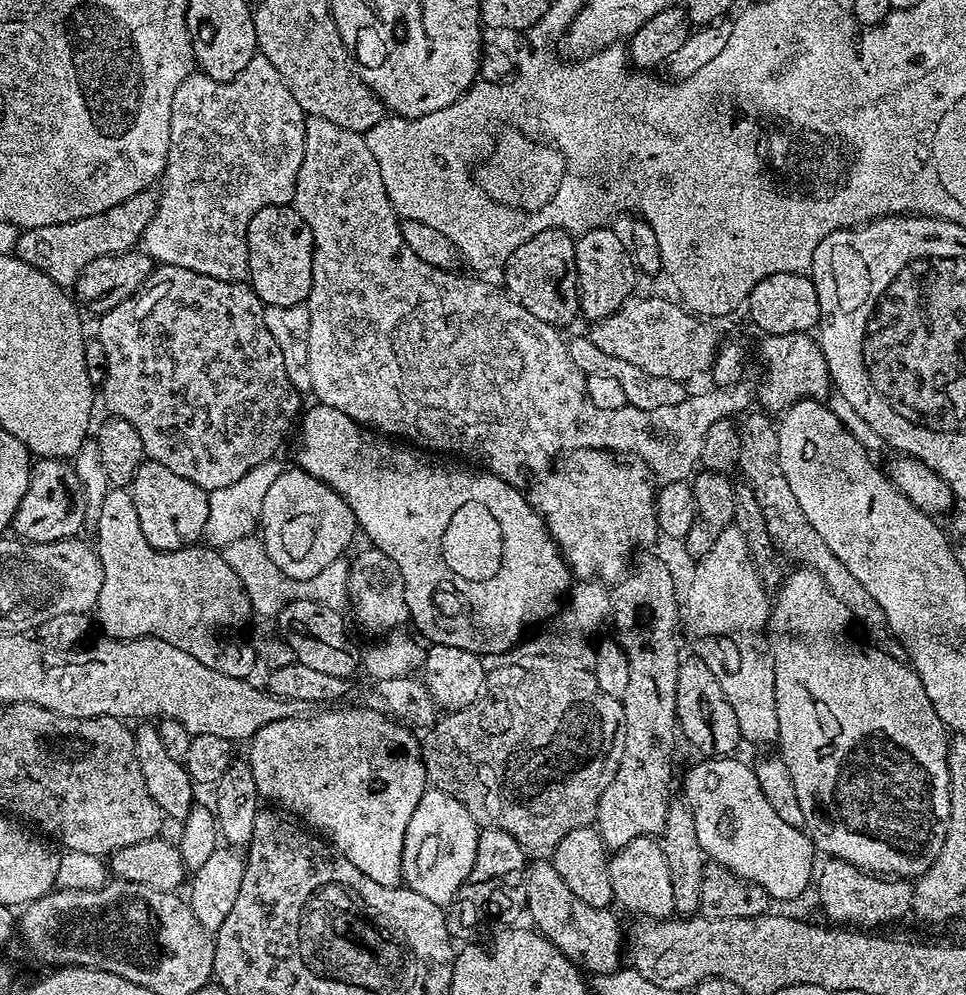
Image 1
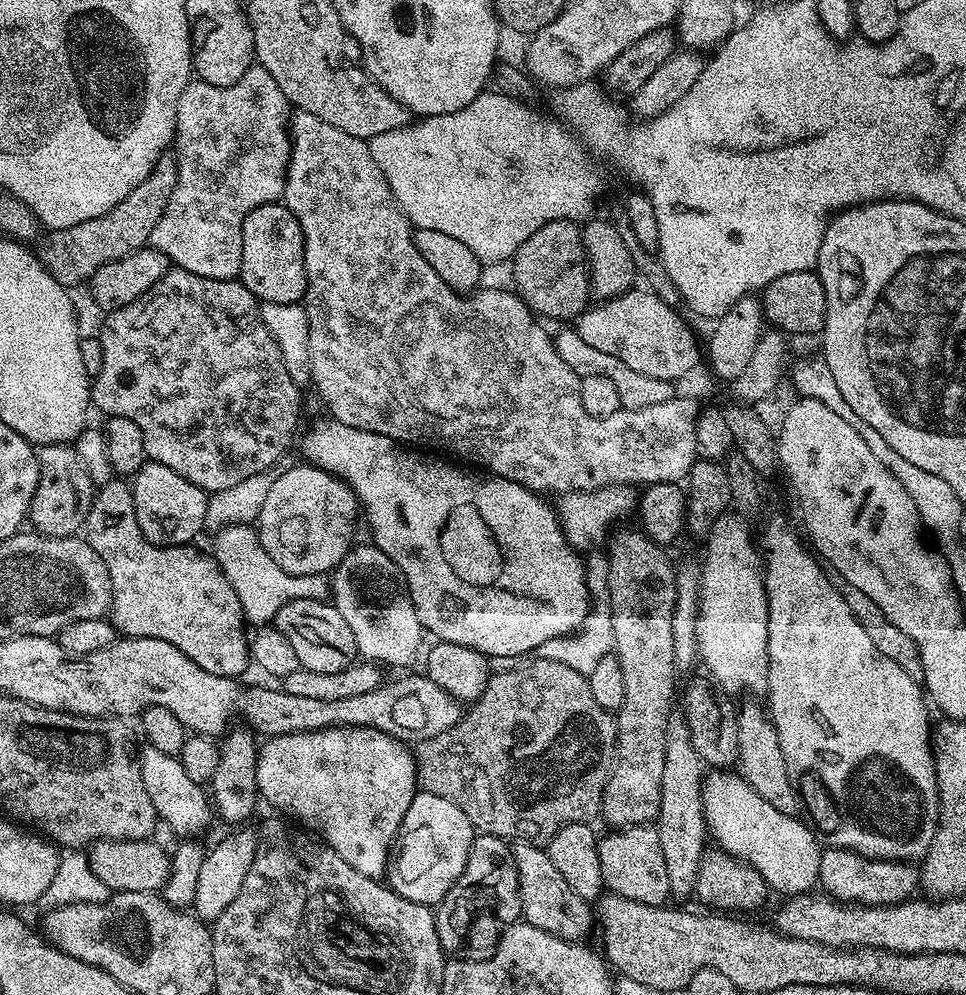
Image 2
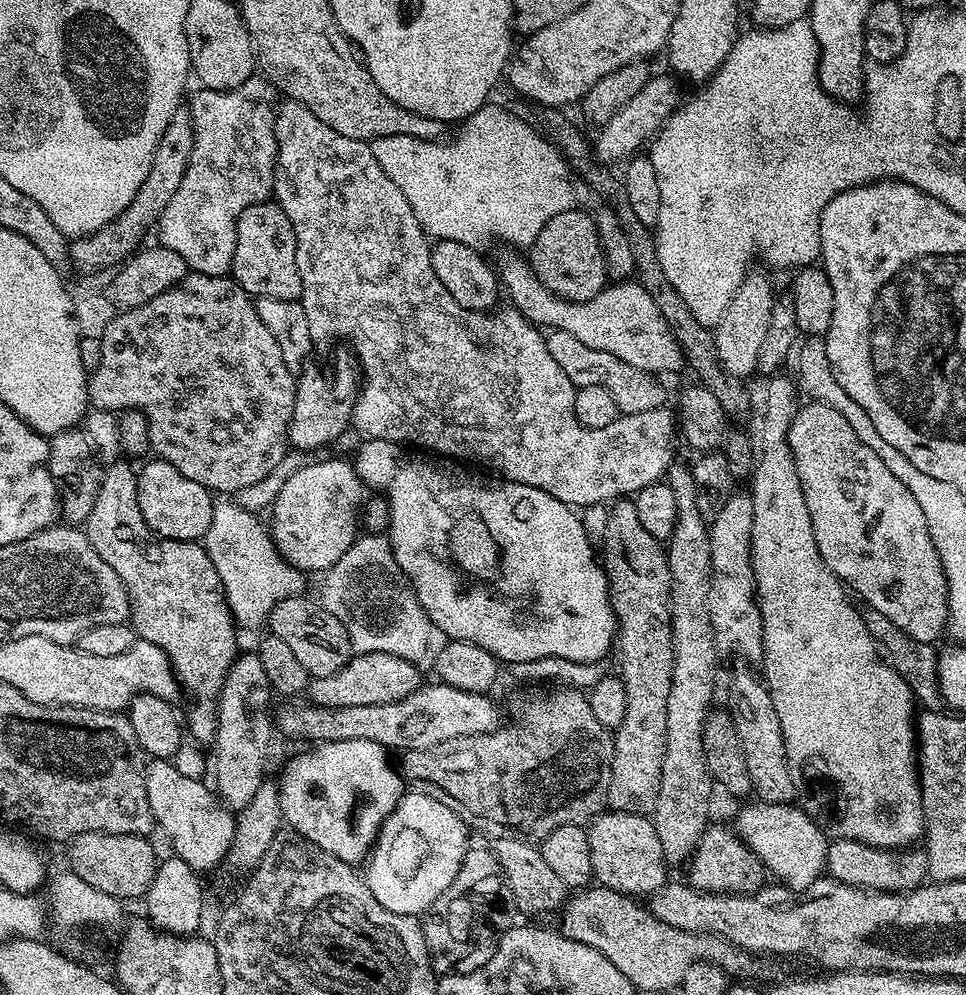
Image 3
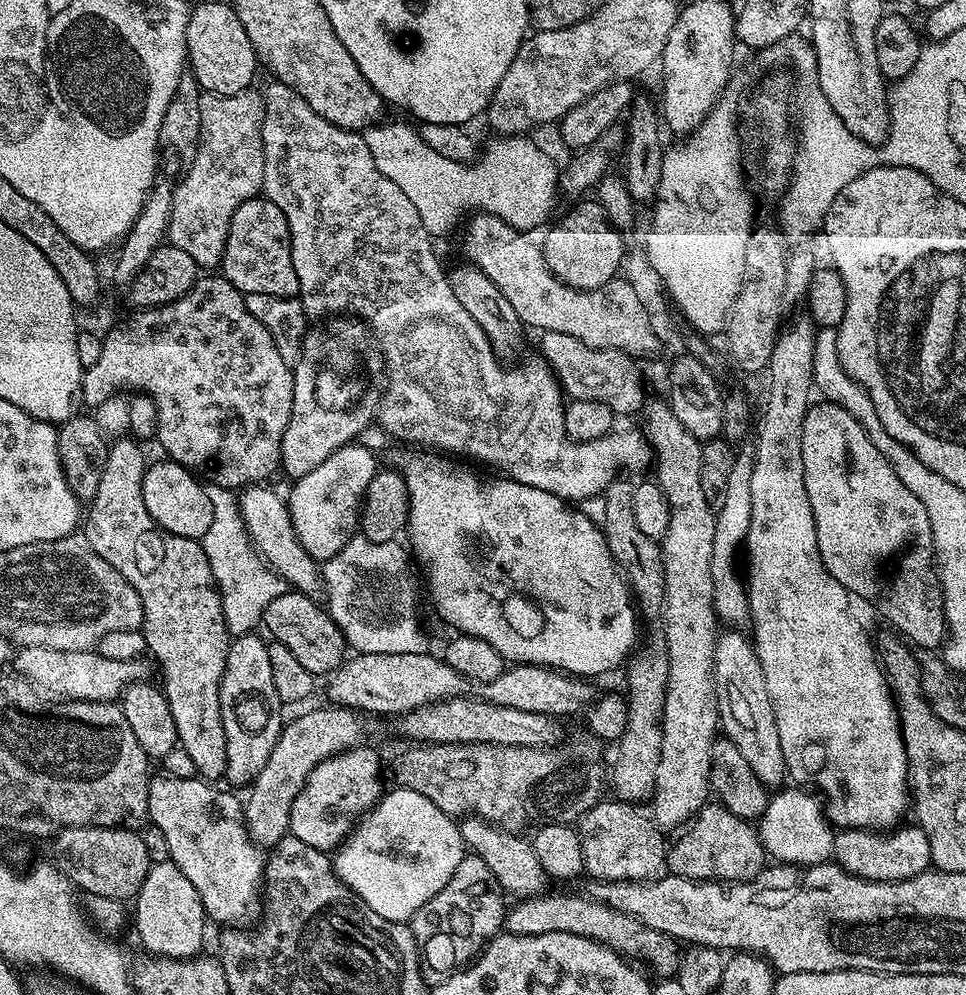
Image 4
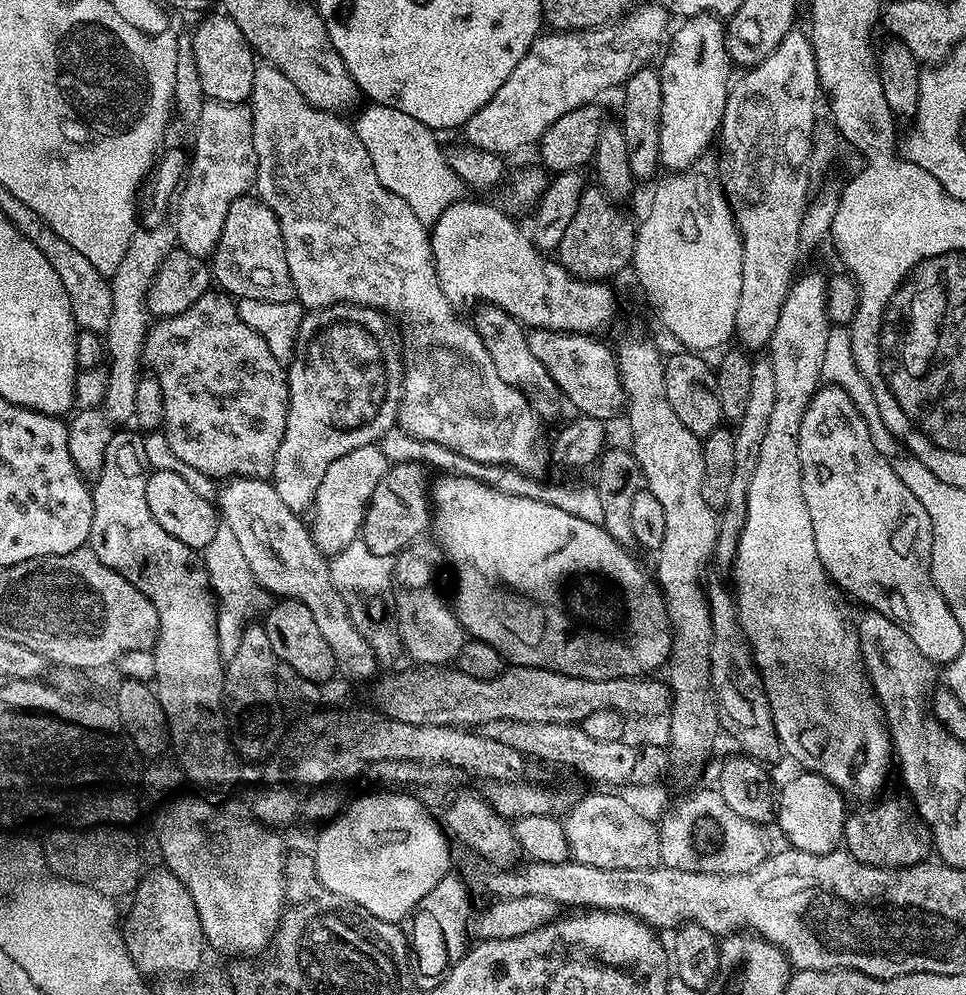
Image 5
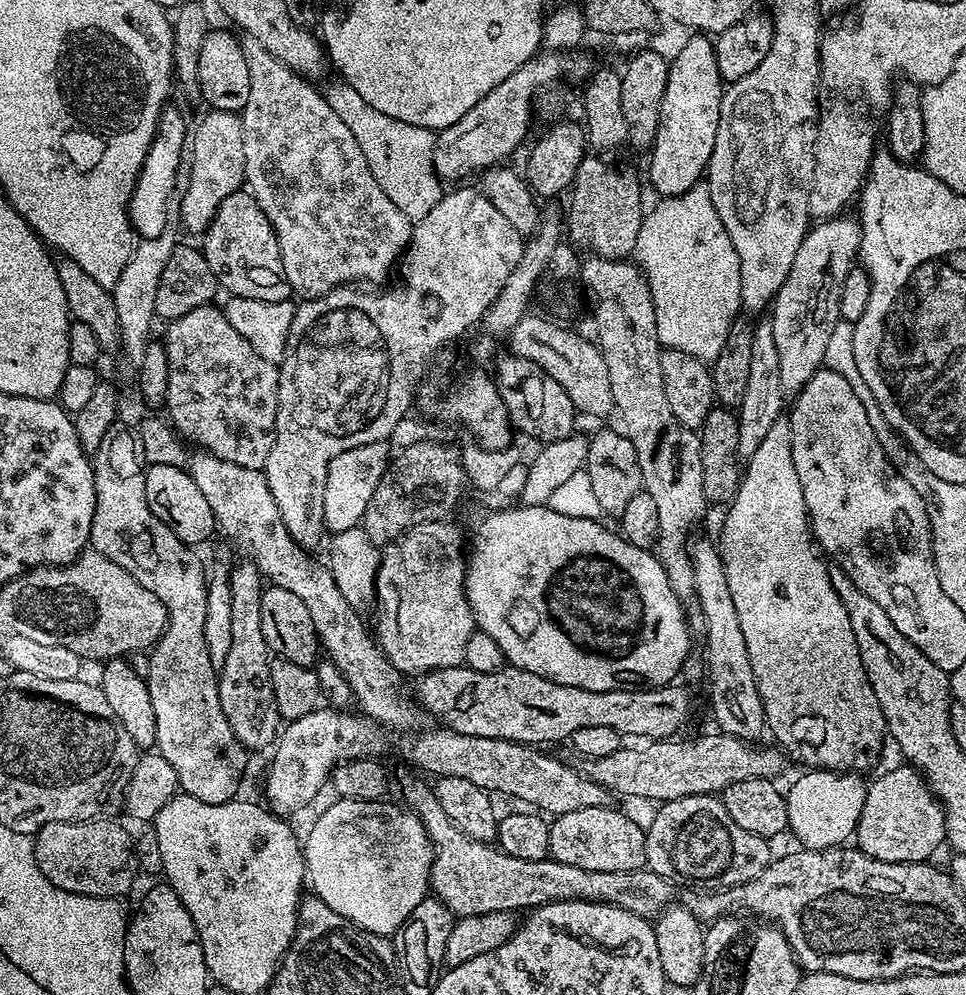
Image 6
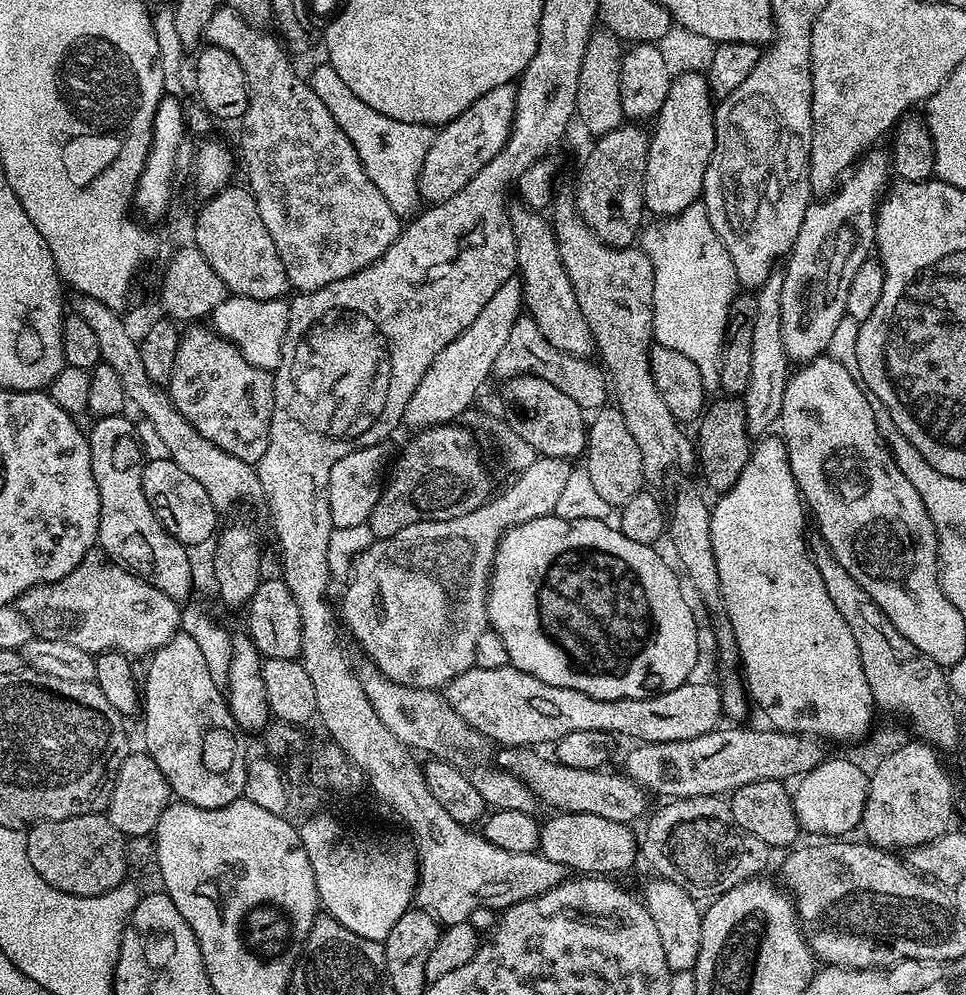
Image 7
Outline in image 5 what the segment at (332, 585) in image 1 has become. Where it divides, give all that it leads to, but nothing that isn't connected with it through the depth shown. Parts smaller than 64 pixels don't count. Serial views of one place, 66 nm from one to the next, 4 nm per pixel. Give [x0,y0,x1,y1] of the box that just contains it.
[202,527,258,658]

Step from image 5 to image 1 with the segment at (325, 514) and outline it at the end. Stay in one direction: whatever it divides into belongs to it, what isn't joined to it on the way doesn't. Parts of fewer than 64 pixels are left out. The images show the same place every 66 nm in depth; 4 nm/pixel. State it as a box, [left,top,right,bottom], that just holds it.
[258,466,358,580]

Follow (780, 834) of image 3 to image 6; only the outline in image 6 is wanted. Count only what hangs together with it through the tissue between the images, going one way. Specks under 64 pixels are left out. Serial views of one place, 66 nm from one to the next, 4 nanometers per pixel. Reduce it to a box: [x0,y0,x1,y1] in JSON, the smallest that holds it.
[787,770,868,850]

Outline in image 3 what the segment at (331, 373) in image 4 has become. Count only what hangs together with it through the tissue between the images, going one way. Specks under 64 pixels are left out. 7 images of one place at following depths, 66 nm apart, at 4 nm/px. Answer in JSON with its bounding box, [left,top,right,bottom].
[288,355,356,454]

